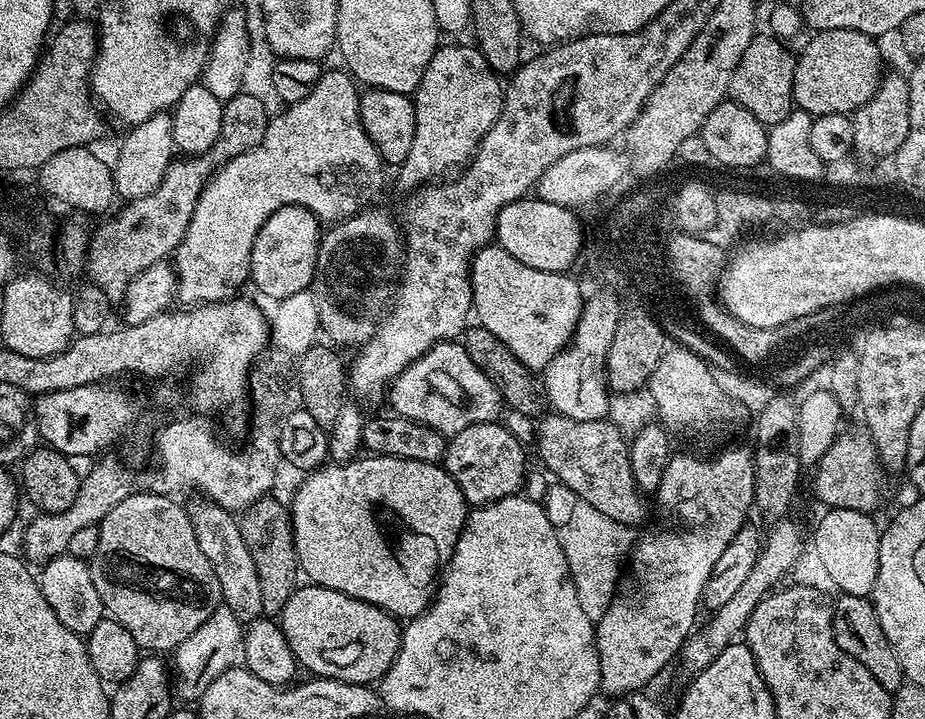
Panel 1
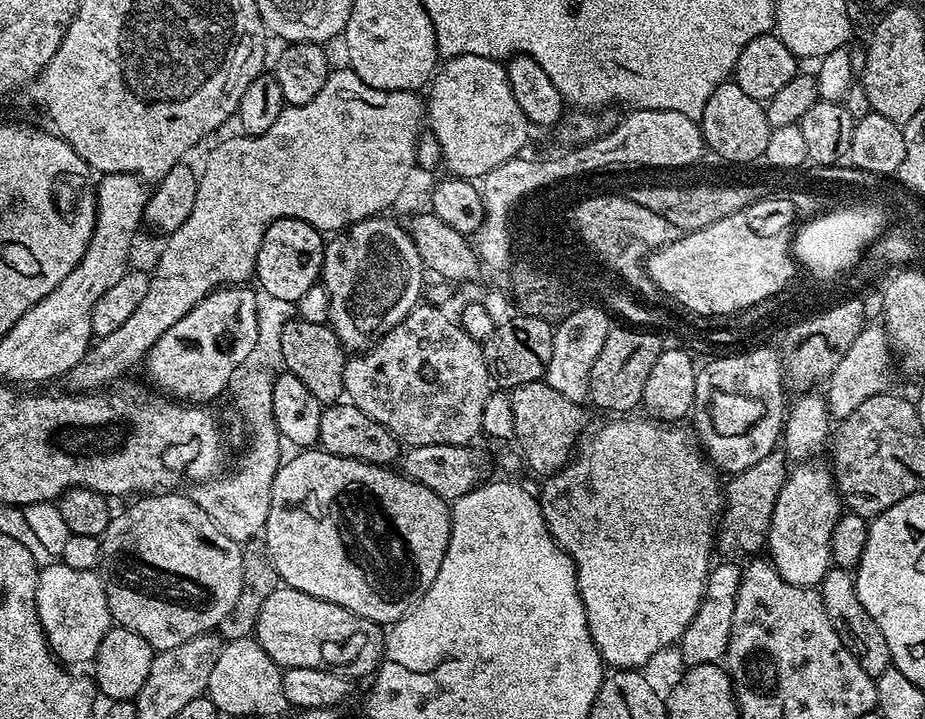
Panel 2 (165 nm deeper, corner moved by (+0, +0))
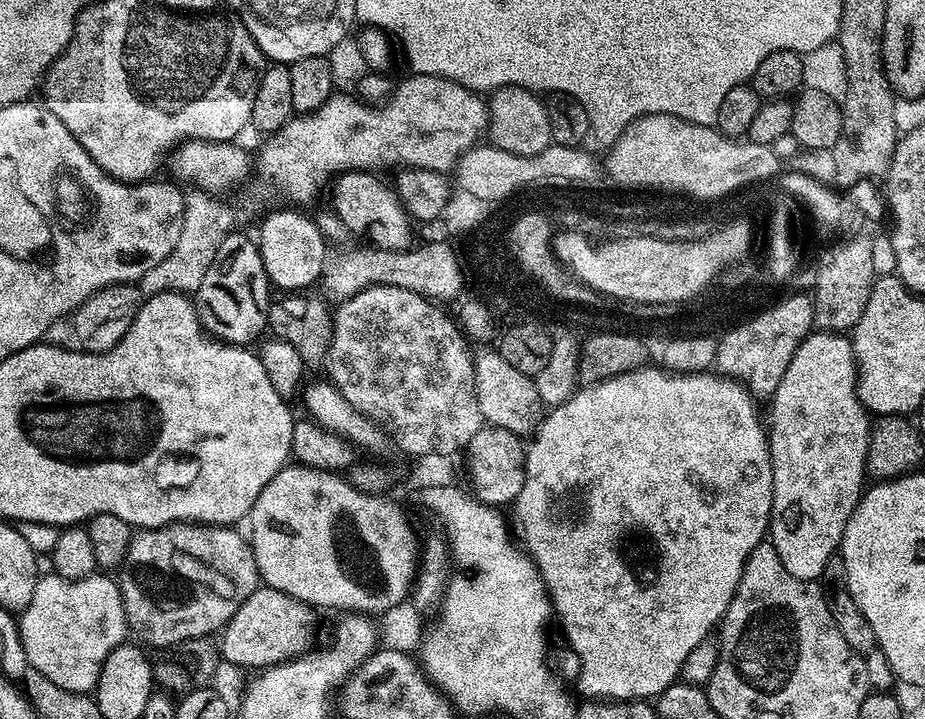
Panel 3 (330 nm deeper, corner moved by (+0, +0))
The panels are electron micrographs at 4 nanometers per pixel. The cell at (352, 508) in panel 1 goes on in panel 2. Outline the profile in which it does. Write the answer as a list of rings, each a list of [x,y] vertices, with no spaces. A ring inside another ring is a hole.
[[[313,446],[307,450],[295,453],[293,460],[285,459],[274,476],[272,497],[270,498],[270,514],[264,523],[262,539],[268,547],[268,557],[272,565],[276,567],[277,577],[287,587],[294,590],[302,590],[319,600],[334,602],[362,618],[374,621],[381,626],[391,626],[397,620],[401,620],[412,607],[413,597],[418,598],[434,582],[438,574],[438,566],[442,566],[442,558],[448,549],[450,542],[450,530],[452,529],[452,513],[449,501],[444,500],[434,490],[430,490],[425,484],[421,484],[415,478],[409,478],[403,474],[395,476],[393,469],[379,464],[367,464],[354,458],[342,458]]]

